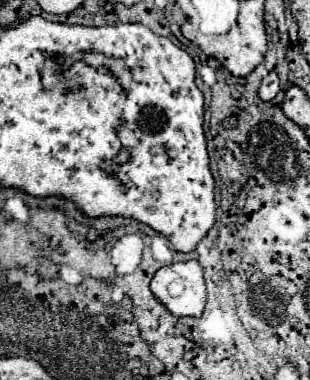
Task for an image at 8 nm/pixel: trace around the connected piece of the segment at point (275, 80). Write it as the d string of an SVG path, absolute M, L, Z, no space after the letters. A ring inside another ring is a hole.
M270 72L268 76L264 76L264 80L260 84L260 98L264 102L270 102L272 98L276 98L278 92L280 92L280 78L276 72Z

